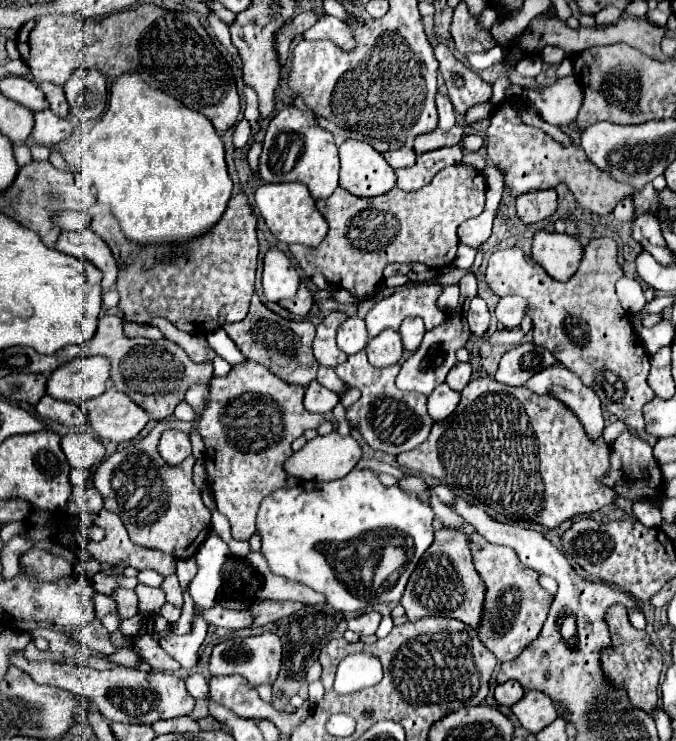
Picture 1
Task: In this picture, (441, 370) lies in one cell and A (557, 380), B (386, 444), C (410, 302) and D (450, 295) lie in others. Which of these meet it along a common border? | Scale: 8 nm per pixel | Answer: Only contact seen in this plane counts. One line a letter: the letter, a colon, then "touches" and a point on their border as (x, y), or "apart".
A: apart
B: touches (406, 390)
C: touches (441, 324)
D: touches (459, 298)

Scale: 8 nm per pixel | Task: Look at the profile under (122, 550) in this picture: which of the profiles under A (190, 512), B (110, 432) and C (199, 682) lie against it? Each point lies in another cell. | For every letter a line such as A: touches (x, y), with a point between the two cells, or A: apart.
A: touches (131, 540)
B: apart
C: apart

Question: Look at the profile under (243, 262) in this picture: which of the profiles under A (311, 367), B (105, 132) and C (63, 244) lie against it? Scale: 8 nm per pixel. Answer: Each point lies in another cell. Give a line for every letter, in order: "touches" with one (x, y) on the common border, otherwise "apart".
A: touches (240, 319)
B: touches (168, 244)
C: touches (109, 249)

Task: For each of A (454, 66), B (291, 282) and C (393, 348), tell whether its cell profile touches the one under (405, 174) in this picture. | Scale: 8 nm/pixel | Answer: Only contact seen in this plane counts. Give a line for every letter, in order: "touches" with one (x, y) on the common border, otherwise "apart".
A: apart
B: apart
C: apart

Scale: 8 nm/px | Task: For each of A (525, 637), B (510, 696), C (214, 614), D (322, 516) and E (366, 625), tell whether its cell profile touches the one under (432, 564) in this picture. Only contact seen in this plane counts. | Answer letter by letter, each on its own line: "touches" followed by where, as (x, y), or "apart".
A: touches (480, 578)
B: apart
C: apart
D: touches (429, 546)
E: apart

